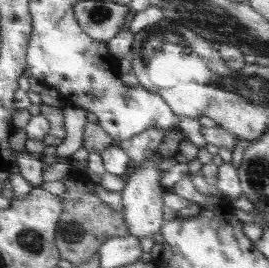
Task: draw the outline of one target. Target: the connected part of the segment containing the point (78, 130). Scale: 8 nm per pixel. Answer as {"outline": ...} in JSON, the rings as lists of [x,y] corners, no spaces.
{"outline":[[[67,104],[64,108],[64,127],[66,128],[66,137],[59,145],[58,152],[55,154],[56,162],[67,160],[74,152],[82,147],[83,130],[87,124],[87,111],[77,105]]]}

